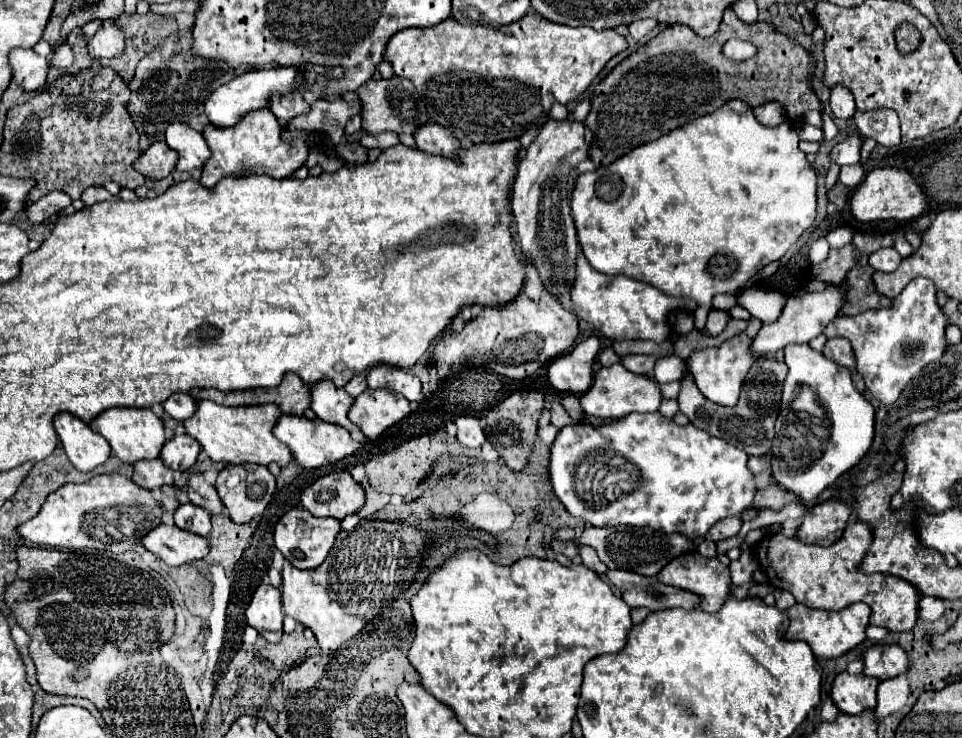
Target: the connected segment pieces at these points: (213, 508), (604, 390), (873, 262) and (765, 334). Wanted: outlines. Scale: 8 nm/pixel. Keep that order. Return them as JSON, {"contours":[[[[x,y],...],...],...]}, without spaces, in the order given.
{"contours":[[[[191,475],[187,489],[189,489],[189,499],[191,499],[191,503],[195,503],[197,507],[203,507],[203,509],[205,509],[207,513],[211,513],[211,515],[223,513],[225,505],[221,503],[215,487],[213,487],[211,483],[207,483],[203,475]]],[[[615,363],[611,367],[601,367],[593,377],[591,387],[579,395],[583,413],[587,413],[591,417],[599,417],[599,419],[621,419],[633,411],[637,411],[637,413],[657,411],[661,399],[663,397],[661,397],[657,383],[653,383],[647,377],[631,373],[621,363]]],[[[891,247],[877,249],[875,253],[869,255],[869,265],[871,265],[875,271],[889,273],[889,271],[895,271],[899,263],[901,263],[901,255],[899,255],[895,249],[891,249]]],[[[833,285],[833,289],[827,289],[823,293],[803,293],[789,297],[781,319],[771,325],[763,325],[759,329],[759,333],[751,341],[751,353],[755,353],[755,357],[771,357],[789,343],[807,343],[809,339],[821,335],[825,325],[835,319],[841,303],[843,303],[843,295],[837,289],[837,285]]]]}

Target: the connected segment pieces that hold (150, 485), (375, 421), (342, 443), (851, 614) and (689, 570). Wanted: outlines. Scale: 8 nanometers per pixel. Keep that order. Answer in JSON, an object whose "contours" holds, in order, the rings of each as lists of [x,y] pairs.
{"contours":[[[[161,459],[137,461],[133,465],[133,481],[143,489],[157,489],[161,485],[173,483],[173,471],[163,465]]],[[[365,389],[353,403],[349,419],[365,433],[367,439],[377,439],[387,427],[409,415],[409,401],[389,389]]],[[[281,415],[279,421],[277,421],[277,425],[275,425],[275,429],[273,429],[273,433],[275,433],[275,437],[277,437],[279,441],[283,441],[283,443],[291,449],[295,461],[297,461],[299,465],[303,465],[305,469],[319,469],[319,467],[323,467],[323,465],[339,463],[339,461],[343,461],[345,457],[351,457],[351,455],[355,455],[355,453],[361,449],[361,443],[357,443],[357,441],[349,435],[347,429],[343,429],[343,427],[339,427],[339,425],[335,427],[335,425],[325,423],[325,421],[319,421],[319,419],[309,421],[307,417]]],[[[797,603],[787,611],[787,615],[789,615],[791,623],[789,623],[789,629],[785,631],[785,639],[805,641],[811,647],[811,651],[815,653],[815,657],[837,659],[865,641],[865,629],[869,625],[871,607],[863,605],[863,603],[855,603],[841,611],[815,611],[815,609],[809,609],[809,607]]],[[[687,551],[683,555],[675,557],[669,565],[665,565],[657,573],[657,579],[663,581],[665,585],[671,585],[671,587],[677,587],[677,589],[685,589],[685,591],[695,593],[697,597],[701,597],[699,607],[703,611],[711,611],[711,613],[715,613],[723,605],[725,597],[731,591],[731,587],[729,587],[731,585],[729,567],[723,565],[723,563],[719,563],[719,559],[715,559],[715,557],[711,557],[711,559],[709,557],[703,557],[697,551]]]]}

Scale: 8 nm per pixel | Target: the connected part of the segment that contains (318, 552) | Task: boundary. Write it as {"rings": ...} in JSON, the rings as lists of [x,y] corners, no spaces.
{"rings":[[[291,509],[275,525],[275,549],[279,549],[283,557],[297,569],[315,569],[327,557],[337,533],[339,533],[339,521],[335,521],[333,517],[319,519],[307,513],[305,509]]]}

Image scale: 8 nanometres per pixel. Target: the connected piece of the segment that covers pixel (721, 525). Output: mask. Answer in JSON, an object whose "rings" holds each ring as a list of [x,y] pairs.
{"rings":[[[727,517],[727,519],[723,519],[723,521],[717,521],[717,523],[709,529],[709,533],[707,533],[705,537],[711,539],[711,541],[721,541],[721,539],[727,539],[727,537],[737,535],[739,529],[741,529],[741,519],[739,519],[739,517]]]}

